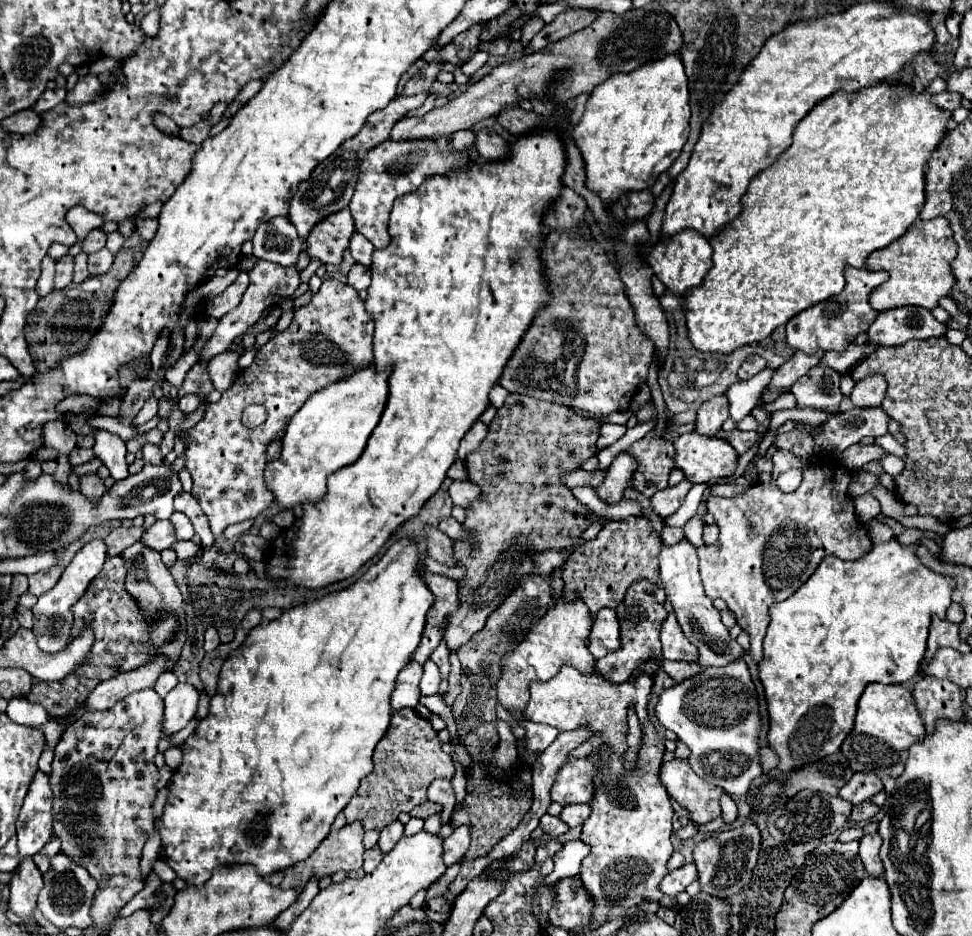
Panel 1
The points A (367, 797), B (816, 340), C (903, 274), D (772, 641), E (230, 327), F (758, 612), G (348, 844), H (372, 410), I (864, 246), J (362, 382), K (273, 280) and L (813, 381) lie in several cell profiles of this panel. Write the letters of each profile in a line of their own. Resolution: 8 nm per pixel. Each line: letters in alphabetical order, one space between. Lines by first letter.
A
B
C
D
E K
F
G
H J
I
L

